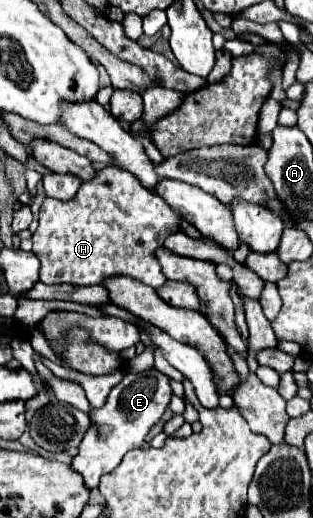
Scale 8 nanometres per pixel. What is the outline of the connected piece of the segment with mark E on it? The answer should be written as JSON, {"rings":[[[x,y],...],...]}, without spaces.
{"rings":[[[152,368],[142,374],[126,372],[122,382],[110,390],[106,404],[100,408],[90,408],[90,426],[78,446],[78,454],[72,458],[70,464],[74,472],[82,474],[88,488],[96,488],[100,478],[112,472],[122,462],[126,452],[142,448],[146,434],[162,418],[170,396],[172,388],[168,384],[168,376]]]}

